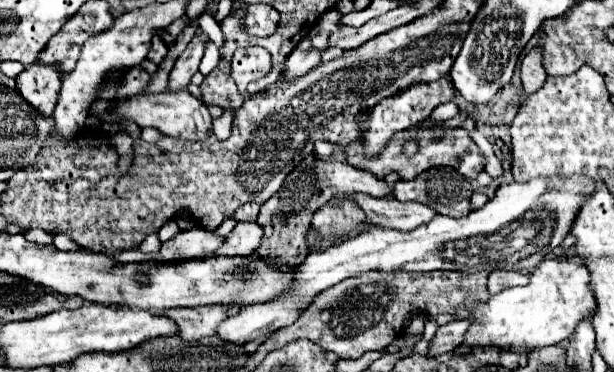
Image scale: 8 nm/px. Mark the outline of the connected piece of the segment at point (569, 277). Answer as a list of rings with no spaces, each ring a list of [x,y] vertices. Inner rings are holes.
[[[544,260],[528,286],[502,290],[500,294],[490,296],[484,304],[470,302],[468,306],[472,308],[470,320],[474,320],[474,324],[466,332],[464,344],[472,348],[496,346],[500,350],[514,350],[520,354],[568,340],[578,322],[594,316],[596,296],[590,290],[590,270],[582,262]]]

